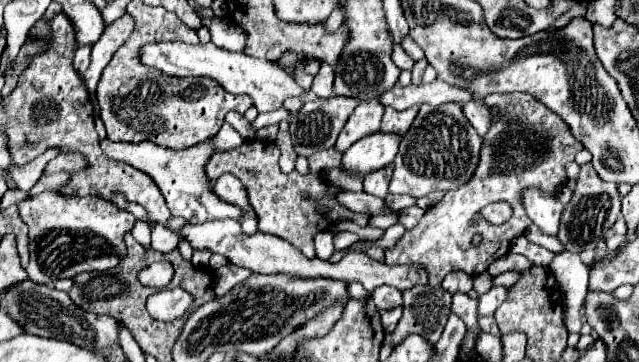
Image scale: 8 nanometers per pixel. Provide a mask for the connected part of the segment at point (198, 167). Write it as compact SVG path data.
M223 124L221 130L211 136L209 140L203 140L191 148L185 150L171 150L171 148L163 148L159 144L153 144L149 140L145 142L113 142L113 140L101 140L100 147L103 154L107 154L113 160L123 160L131 166L135 166L137 170L147 172L155 184L159 186L159 190L163 192L167 206L171 210L173 216L181 216L193 224L203 224L203 222L211 222L211 220L225 220L225 218L233 218L233 220L241 220L245 216L245 212L235 206L229 204L225 200L221 200L215 192L211 192L209 188L209 180L205 174L205 164L209 162L209 158L215 152L223 152L223 150L233 150L239 148L245 140L241 138L241 134L231 126L231 124Z

